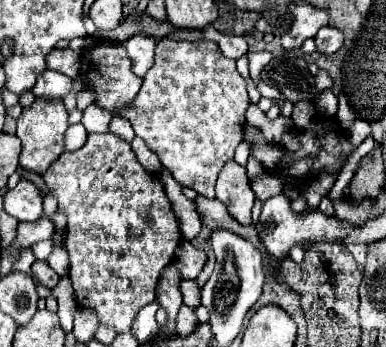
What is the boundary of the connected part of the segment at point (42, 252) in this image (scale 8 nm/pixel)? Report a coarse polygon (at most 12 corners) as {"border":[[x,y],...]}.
{"border":[[52,240],[38,242],[32,246],[36,259],[45,260],[52,252]]}

